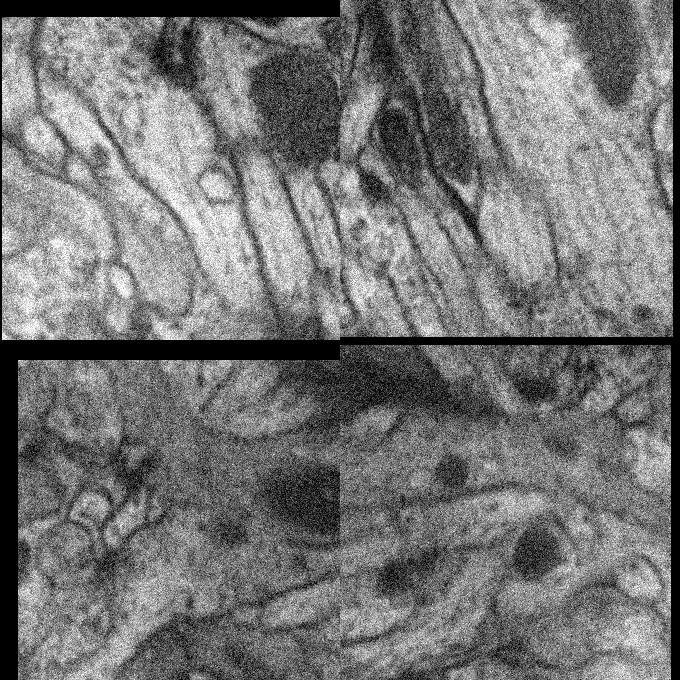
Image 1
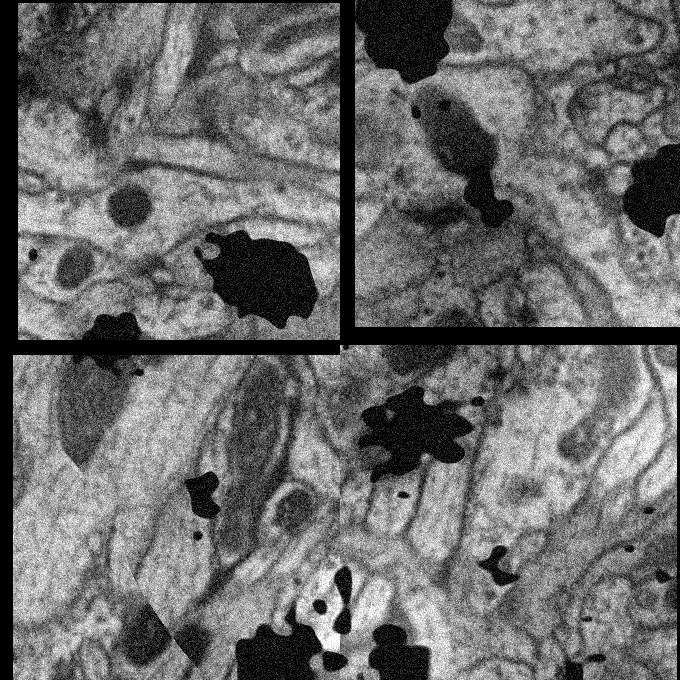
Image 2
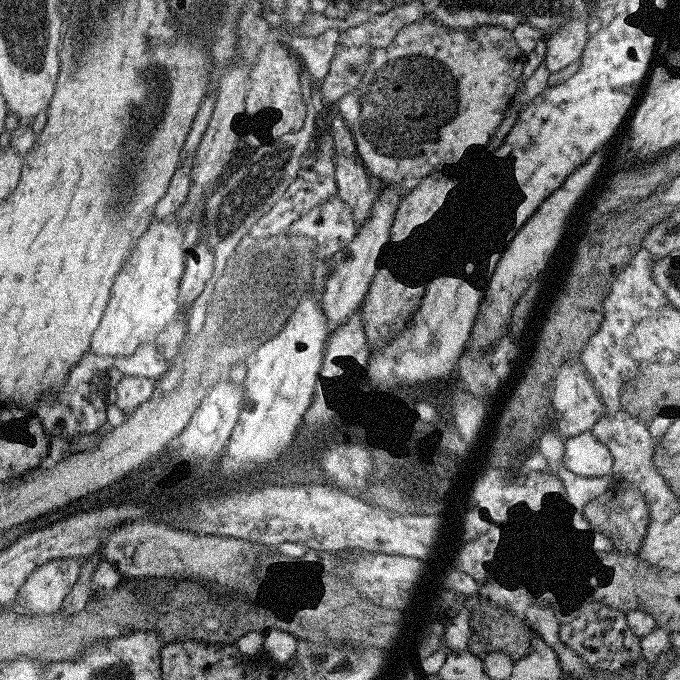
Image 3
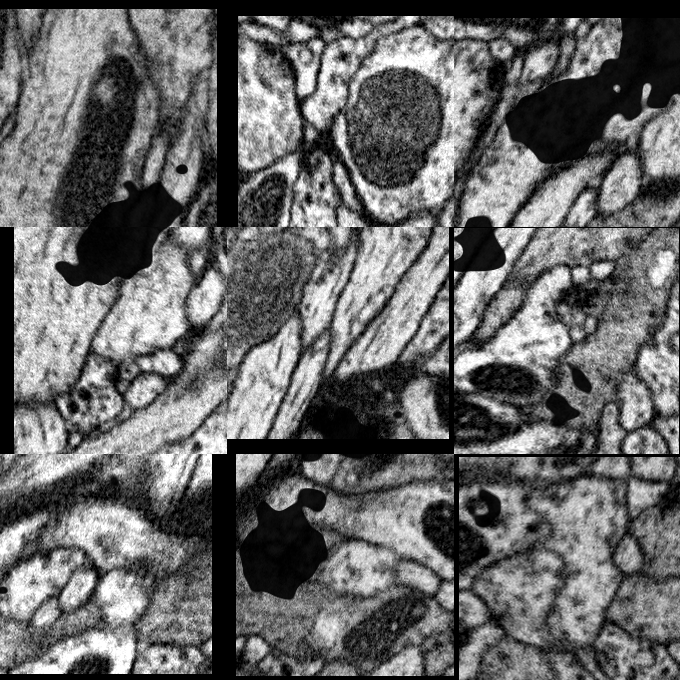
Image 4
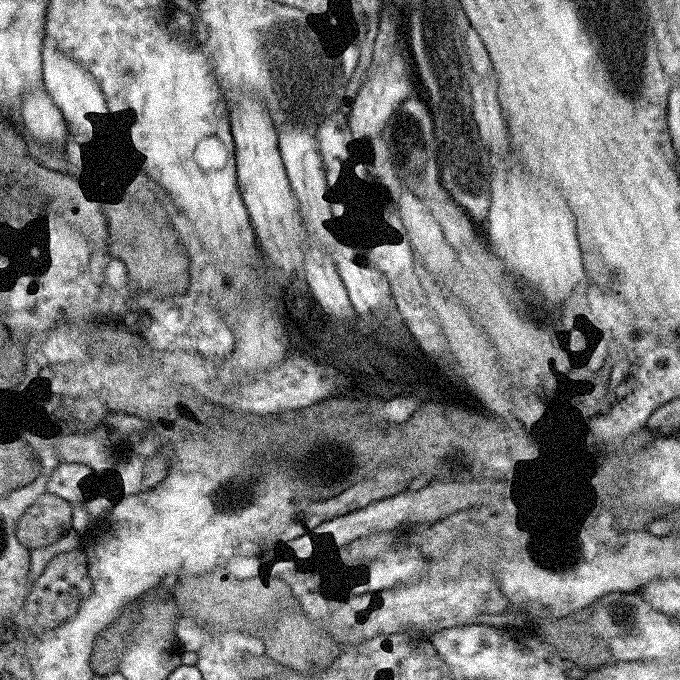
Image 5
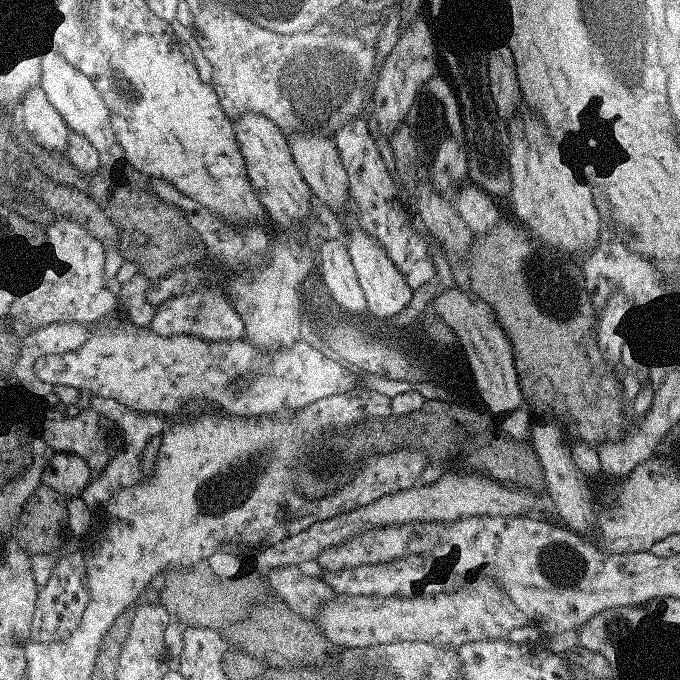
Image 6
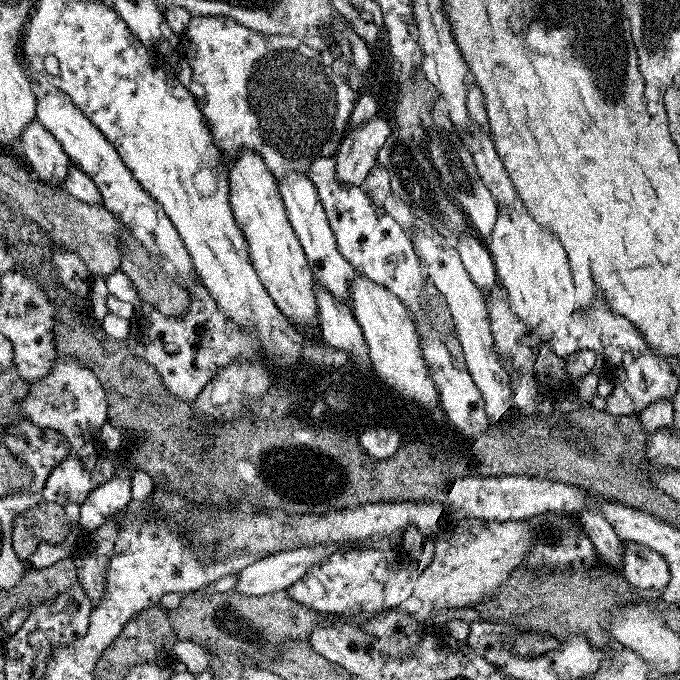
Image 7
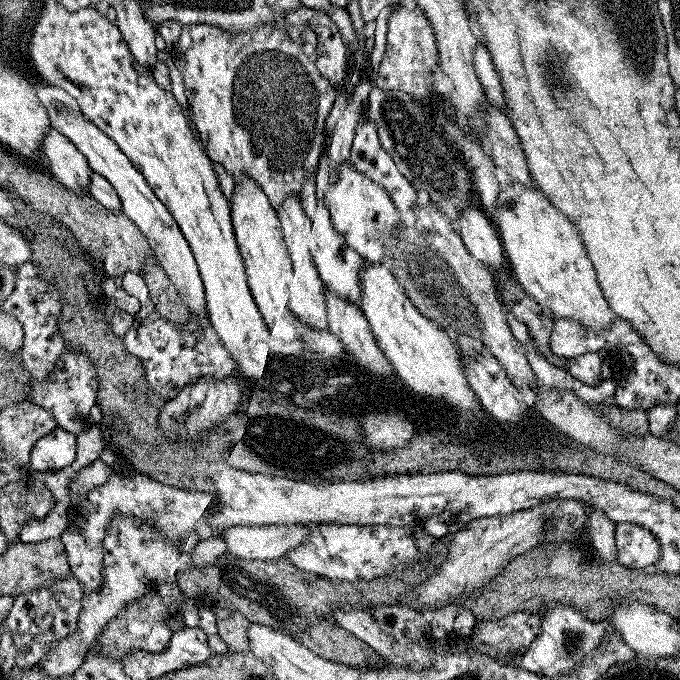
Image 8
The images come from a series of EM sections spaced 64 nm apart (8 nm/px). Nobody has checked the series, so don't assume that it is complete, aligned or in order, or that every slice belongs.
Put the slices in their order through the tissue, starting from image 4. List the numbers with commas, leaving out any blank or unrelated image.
4, 3, 8, 7, 1, 5, 6, 2

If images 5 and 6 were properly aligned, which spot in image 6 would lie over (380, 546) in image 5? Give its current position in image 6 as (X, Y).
(389, 546)

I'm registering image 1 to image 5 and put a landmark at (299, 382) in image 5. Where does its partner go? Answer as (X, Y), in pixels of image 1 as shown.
(291, 404)

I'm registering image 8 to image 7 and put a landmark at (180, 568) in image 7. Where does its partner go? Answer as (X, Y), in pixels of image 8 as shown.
(172, 552)

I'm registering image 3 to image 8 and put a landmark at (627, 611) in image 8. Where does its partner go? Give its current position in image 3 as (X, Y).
(46, 658)

